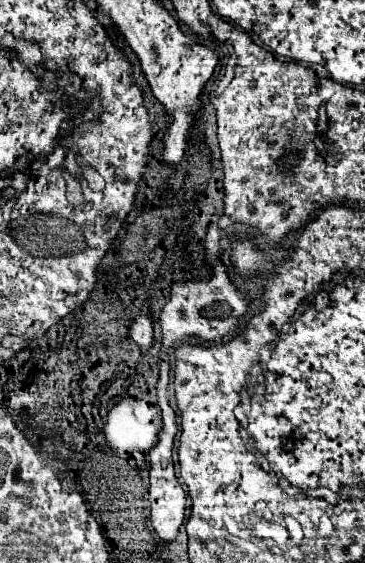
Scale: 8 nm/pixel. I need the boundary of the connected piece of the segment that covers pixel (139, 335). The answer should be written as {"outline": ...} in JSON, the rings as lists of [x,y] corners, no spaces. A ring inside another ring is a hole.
{"outline":[[[145,305],[141,315],[135,319],[133,327],[131,327],[131,339],[141,347],[147,349],[153,343],[153,323],[151,323],[151,315],[149,315],[149,307]]]}

